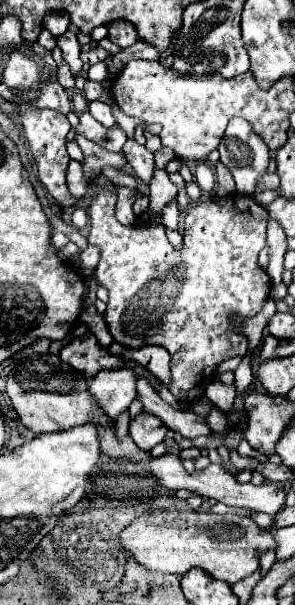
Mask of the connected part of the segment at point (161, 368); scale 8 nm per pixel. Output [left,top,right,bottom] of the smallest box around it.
[110,342,170,384]

